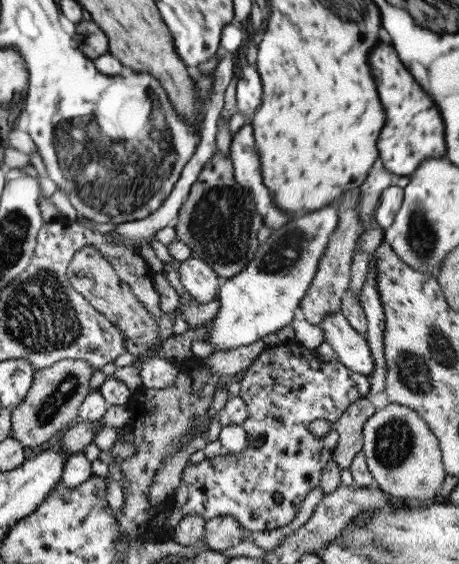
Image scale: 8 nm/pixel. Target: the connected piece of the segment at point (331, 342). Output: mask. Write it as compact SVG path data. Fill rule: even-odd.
M328 314L319 325L323 332L323 340L336 354L337 360L351 372L362 374L368 378L375 365L365 335L360 335L348 325L348 321L340 314Z

